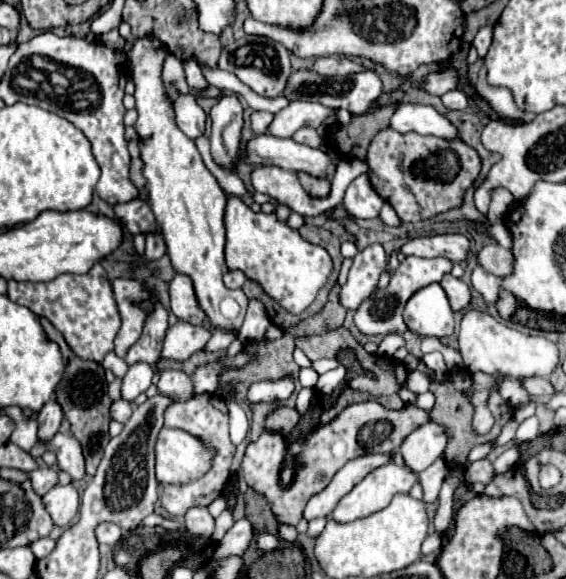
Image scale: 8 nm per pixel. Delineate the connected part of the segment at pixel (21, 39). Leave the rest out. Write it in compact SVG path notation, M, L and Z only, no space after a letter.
M21 17L21 29L19 29L19 33L17 33L17 43L25 43L25 41L33 39L33 37L39 35L39 33L43 33L43 31L35 31L35 29L31 29L29 23L27 23L27 19Z

